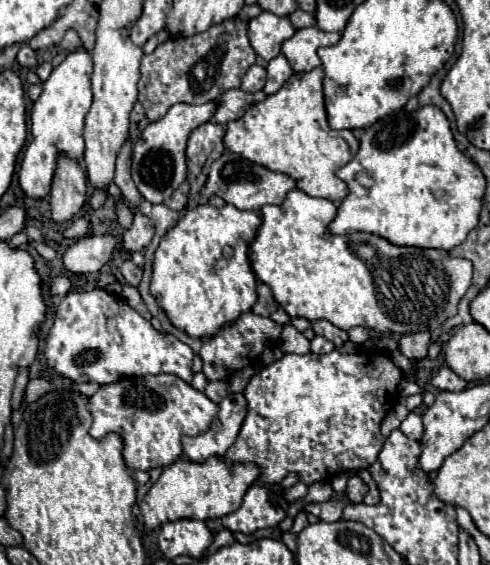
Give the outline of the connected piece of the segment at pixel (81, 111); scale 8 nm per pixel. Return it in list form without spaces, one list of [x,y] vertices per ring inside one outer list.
[[[71,52],[43,82],[43,92],[39,100],[31,108],[31,142],[25,148],[21,170],[19,170],[19,186],[31,200],[41,200],[49,196],[55,164],[59,158],[69,156],[71,160],[83,158],[83,120],[89,112],[93,92],[91,92],[91,72],[93,62],[87,52]]]

